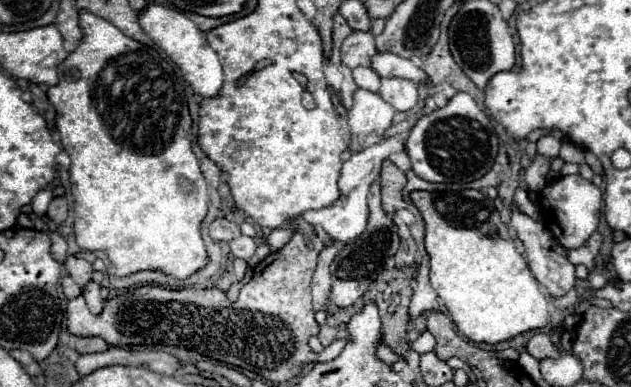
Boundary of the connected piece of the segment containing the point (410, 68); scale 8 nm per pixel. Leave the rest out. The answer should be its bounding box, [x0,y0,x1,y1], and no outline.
[372,52,430,84]

